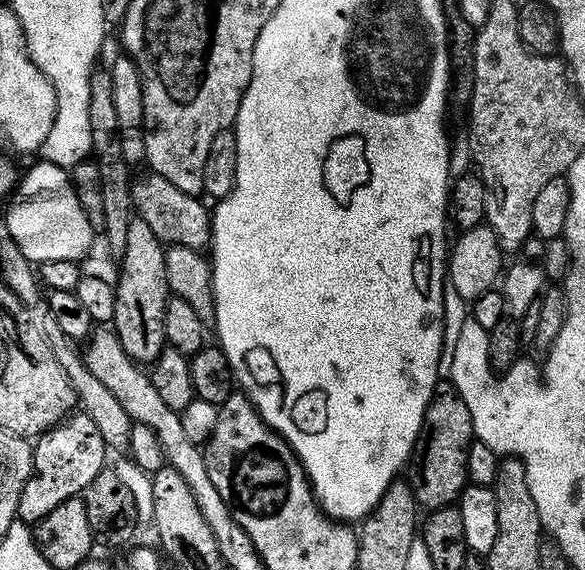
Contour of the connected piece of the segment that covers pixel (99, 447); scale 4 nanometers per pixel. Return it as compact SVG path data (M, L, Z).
M73 413L43 435L36 436L33 447L33 473L23 485L23 493L17 498L17 519L22 523L35 525L55 505L80 496L85 488L103 469L107 462L105 455L107 440L98 425L89 415Z

